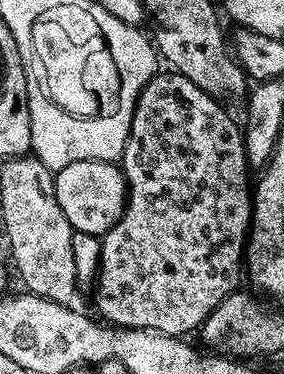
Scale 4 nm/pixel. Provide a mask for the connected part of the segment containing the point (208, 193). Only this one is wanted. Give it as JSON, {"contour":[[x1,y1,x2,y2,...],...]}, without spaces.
{"contour":[[158,72,158,73,157,73,157,74,155,74,155,75,153,75,153,76,152,76,152,79,151,79,151,80,149,80,149,82,148,82,148,83,147,83,147,84,146,84,146,86,145,86,145,88,144,88,144,89,143,89,143,90,142,90,142,92,141,92,141,93,140,93,140,94,139,94,139,99,138,99,138,100,137,100,137,104,136,104,136,105,135,105,135,111,134,111,134,112,133,112,133,120,132,120,132,121,131,121,131,127,130,127,130,128,129,128,129,136,128,136,128,137,127,137,127,139,126,139,126,140,125,140,125,148,124,148,124,149,123,149,123,156,122,156,122,159,121,159,121,169,122,169,122,171,123,171,123,178,124,178,124,179,125,179,125,180,126,180,126,182,127,182,127,205,126,205,126,206,124,206,124,208,123,208,123,215,121,215,121,216,120,216,120,218,119,218,119,219,118,219,118,220,117,220,117,224,113,224,113,228,112,228,112,229,111,229,111,230,108,230,108,231,107,231,107,233,106,233,106,234,104,234,104,235,102,235,102,238,101,238,101,241,102,241,102,244,103,244,103,247,102,247,102,248,101,248,101,260,100,260,100,261,99,261,99,273,98,273,98,275,97,275,97,285,96,285,96,286,95,286,95,287,94,287,94,289,95,289,95,288,96,288,96,290,95,290,95,306,96,306,96,308,97,308,97,309,99,309,99,314,100,314,100,315,99,315,99,314,98,314,98,317,99,317,99,318,100,318,100,319,102,319,102,321,103,321,103,322,104,322,104,323,107,323,107,324,110,324,110,325,113,325,113,326,121,326,121,327,123,327,123,329,125,329,125,330,159,330,159,331,160,331,160,332,161,332,161,333,163,333,163,334,174,334,174,335,176,335,176,336,187,336,187,333,189,333,189,332,190,332,190,330,195,330,195,331,198,331,198,330,199,330,199,329,200,329,200,327,202,327,202,325,203,325,203,322,204,322,204,320,205,320,205,319,207,319,207,317,208,317,208,316,210,316,210,314,212,314,212,313,213,313,213,311,215,311,215,309,216,309,216,308,217,308,217,304,221,304,221,300,225,300,225,299,226,299,226,298,228,298,228,297,229,297,229,296,230,296,230,294,233,294,233,293,236,293,236,290,237,290,237,287,238,287,238,286,235,286,235,285,237,285,237,284,238,284,238,282,239,282,239,276,240,276,240,280,241,280,241,275,242,275,242,274,243,274,243,273,244,273,244,270,245,270,245,251,246,251,246,248,247,248,247,242,248,242,248,234,250,234,250,232,251,232,251,229,252,229,252,222,251,222,251,214,252,214,252,191,251,191,251,190,250,190,250,189,249,189,249,184,248,184,248,188,247,188,247,174,248,174,248,175,249,175,249,167,248,167,248,165,247,165,247,153,246,153,246,152,245,152,245,148,244,148,244,147,243,147,243,131,242,131,242,129,241,129,241,126,240,126,240,123,238,123,238,124,237,124,237,123,235,123,235,122,234,122,234,120,233,120,233,119,231,119,231,118,230,118,230,116,229,116,229,115,227,115,227,110,226,110,226,108,225,108,225,107,223,107,223,106,226,106,226,105,224,105,224,103,223,103,223,102,222,102,222,101,219,101,219,100,216,100,216,99,214,99,214,98,212,98,212,97,211,97,211,95,209,95,209,94,207,94,207,93,206,93,206,92,205,92,205,91,204,91,204,90,202,90,202,89,201,89,201,88,197,88,197,84,193,84,193,80,189,80,189,79,188,79,188,78,186,78,186,77,185,77,185,76,181,76,181,75,180,75,180,74,176,74,176,73,174,73,174,72,166,72,166,73,167,73,167,74,164,74,164,72]]}

